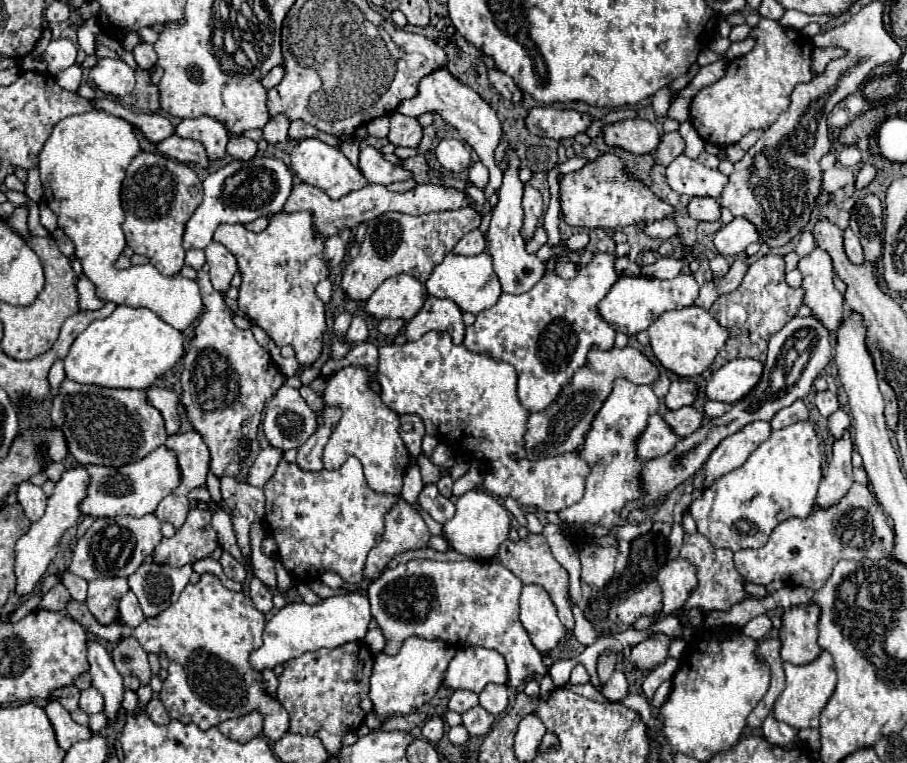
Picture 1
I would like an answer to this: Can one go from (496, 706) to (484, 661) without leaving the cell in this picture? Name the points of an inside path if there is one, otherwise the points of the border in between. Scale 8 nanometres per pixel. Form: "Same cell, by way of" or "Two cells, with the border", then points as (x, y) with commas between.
Two cells, with the border (479, 694), (480, 692), (482, 692), (482, 690), (484, 690), (484, 688), (489, 683), (506, 685)

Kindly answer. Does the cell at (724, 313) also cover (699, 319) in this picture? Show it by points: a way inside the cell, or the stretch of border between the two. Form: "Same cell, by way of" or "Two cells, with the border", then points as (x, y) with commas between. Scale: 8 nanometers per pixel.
Two cells, with the border (708, 372), (714, 358), (718, 355), (718, 352), (722, 349), (729, 336), (728, 330), (709, 311)

